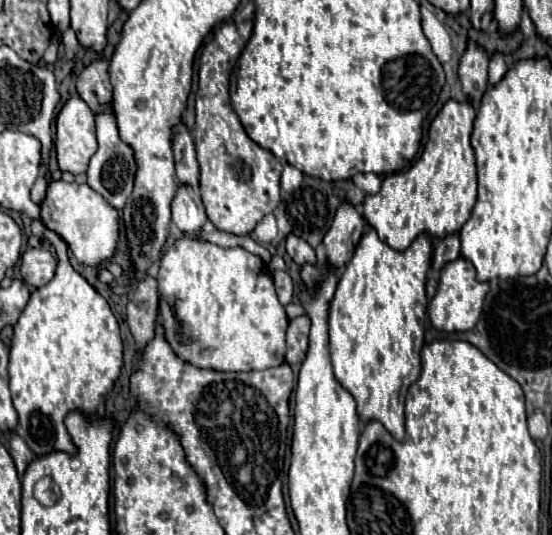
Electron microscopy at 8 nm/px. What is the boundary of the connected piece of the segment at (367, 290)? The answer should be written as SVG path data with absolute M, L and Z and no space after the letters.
M368 229L360 239L354 257L346 265L346 271L338 283L334 299L328 311L328 337L330 355L336 381L354 397L358 419L362 423L380 421L386 431L404 441L404 397L410 385L420 375L420 351L424 345L424 321L426 321L426 271L430 269L432 243L426 235L420 235L406 251L394 251Z

